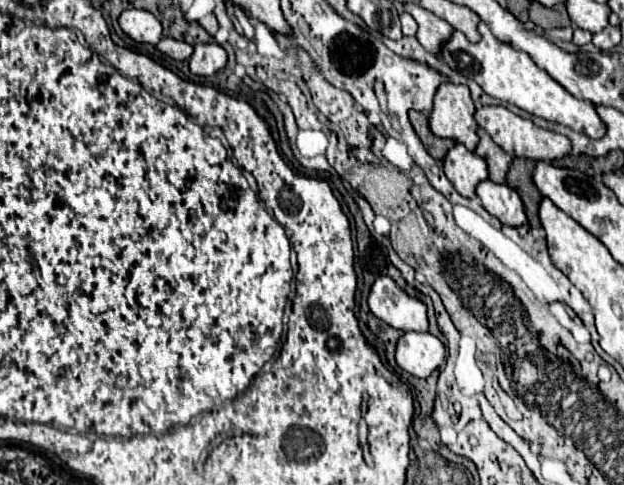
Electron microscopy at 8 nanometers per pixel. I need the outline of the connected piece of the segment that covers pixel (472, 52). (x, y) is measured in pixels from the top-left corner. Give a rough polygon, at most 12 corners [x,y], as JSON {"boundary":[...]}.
{"boundary":[[454,32],[442,60],[492,98],[594,140],[606,124],[526,52]]}

